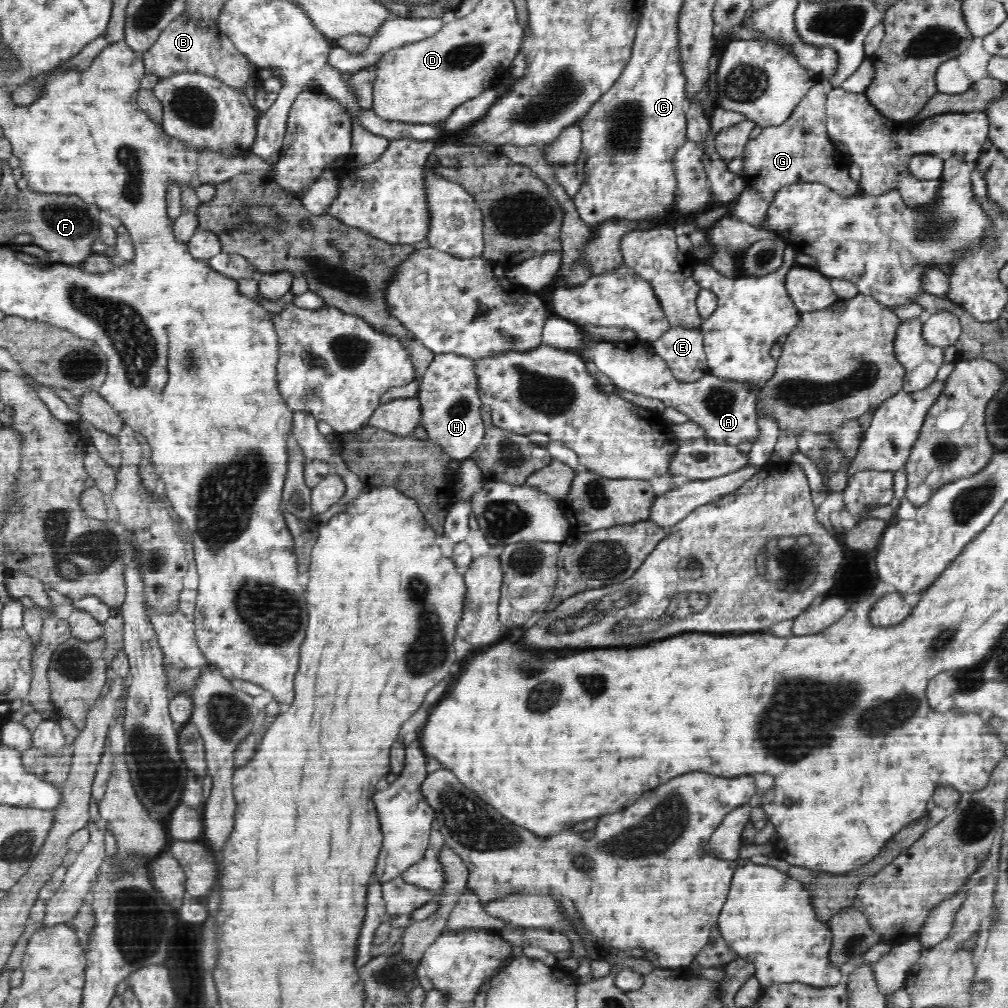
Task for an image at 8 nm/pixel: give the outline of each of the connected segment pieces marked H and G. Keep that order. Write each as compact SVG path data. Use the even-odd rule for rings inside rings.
M437 354L423 374L417 395L421 404L421 423L429 440L438 442L443 452L460 461L478 450L485 435L478 397L478 380L473 359L459 354Z
M822 79L808 90L784 124L766 126L758 140L746 142L742 154L744 172L756 174L742 176L746 187L756 190L769 203L784 186L802 183L823 184L842 197L856 197L862 192L848 173L851 156L836 149L827 132L826 96L833 87L829 79Z

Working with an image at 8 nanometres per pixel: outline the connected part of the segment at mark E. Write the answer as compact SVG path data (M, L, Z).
M671 326L652 346L682 383L694 383L710 372L701 329Z

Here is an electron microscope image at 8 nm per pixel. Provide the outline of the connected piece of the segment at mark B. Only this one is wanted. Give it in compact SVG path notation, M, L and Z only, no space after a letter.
M185 13L180 14L160 34L157 42L143 55L145 74L156 74L159 79L168 78L180 72L199 72L219 78L226 86L244 93L254 83L257 85L256 69L250 65L230 39L224 36L214 25L196 25L188 20Z

